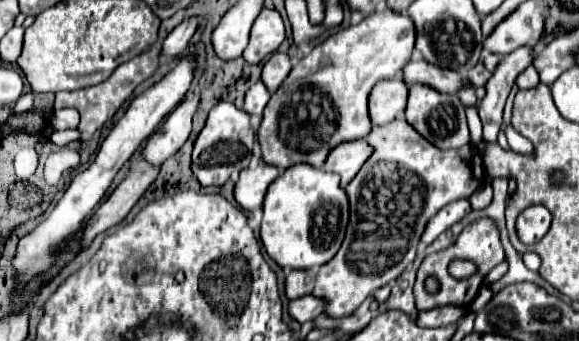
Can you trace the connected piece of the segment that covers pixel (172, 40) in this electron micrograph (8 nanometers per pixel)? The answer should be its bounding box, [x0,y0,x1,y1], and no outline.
[160,18,198,58]

